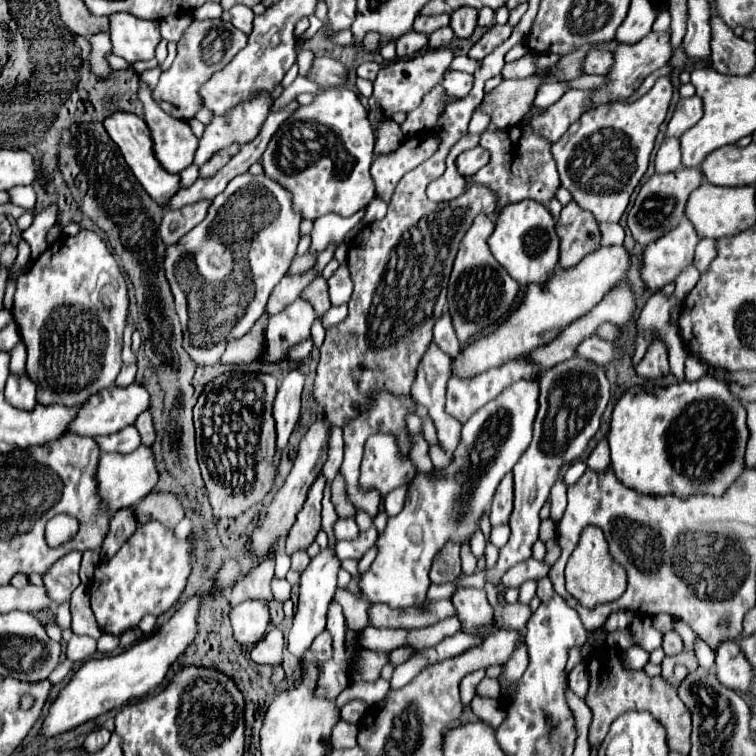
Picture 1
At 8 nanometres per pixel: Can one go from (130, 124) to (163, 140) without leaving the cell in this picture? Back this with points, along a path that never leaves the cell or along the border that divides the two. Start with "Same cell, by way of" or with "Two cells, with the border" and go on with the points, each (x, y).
Two cells, with the border (143, 117), (150, 129), (155, 161), (158, 161), (159, 165), (167, 173), (179, 175)

